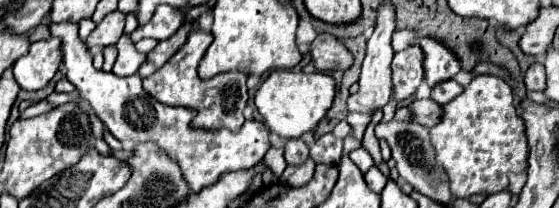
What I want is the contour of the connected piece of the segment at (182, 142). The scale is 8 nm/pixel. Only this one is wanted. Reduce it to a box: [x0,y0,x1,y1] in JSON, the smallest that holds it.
[50,22,270,192]

